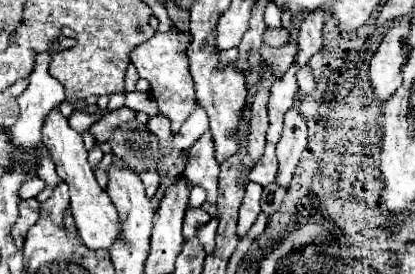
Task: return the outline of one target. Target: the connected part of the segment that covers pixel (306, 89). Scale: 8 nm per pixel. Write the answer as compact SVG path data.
M304 64L302 68L300 68L300 72L296 74L296 78L298 78L298 86L300 86L300 94L304 96L304 94L310 94L312 90L314 90L314 74L312 74L312 68L310 68L310 64Z

